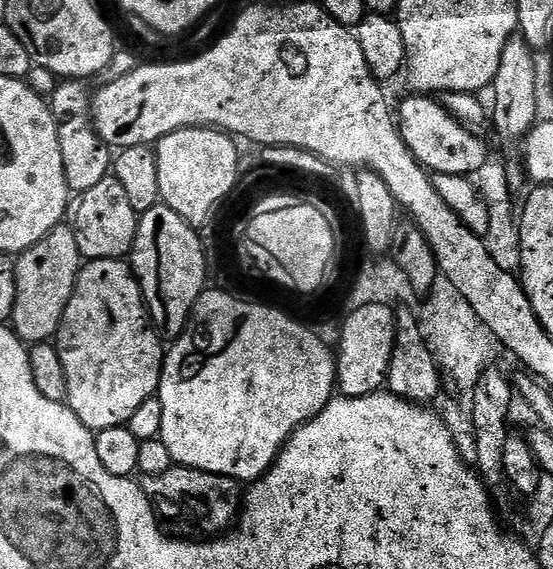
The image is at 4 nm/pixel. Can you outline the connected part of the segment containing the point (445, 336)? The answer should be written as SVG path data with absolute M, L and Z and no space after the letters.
M440 275L434 281L427 297L428 299L422 307L422 311L420 310L417 314L417 318L420 322L421 334L426 338L430 353L433 354L439 368L449 379L446 393L451 396L441 398L440 416L450 433L453 434L463 460L472 461L477 455L474 435L475 397L487 372L486 365L491 361L494 349L496 350L496 342L488 325L476 315L476 311L468 303L468 299L460 294L460 291L447 277Z

